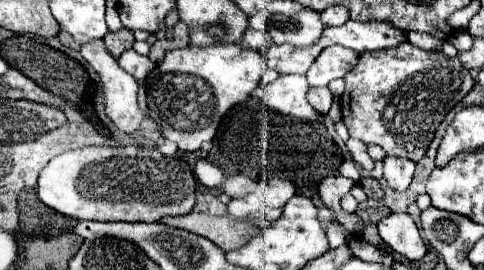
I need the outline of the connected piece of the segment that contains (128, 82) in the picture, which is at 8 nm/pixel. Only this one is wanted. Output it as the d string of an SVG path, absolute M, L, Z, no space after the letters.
M93 39L89 43L85 43L81 47L81 55L83 59L87 59L91 63L91 67L101 75L101 81L103 81L103 89L105 89L105 111L109 115L109 119L125 133L131 133L131 131L137 131L141 121L143 121L143 113L139 111L137 107L137 91L139 91L139 83L133 75L129 75L127 71L123 71L119 67L119 61L117 57L109 55L103 39Z

